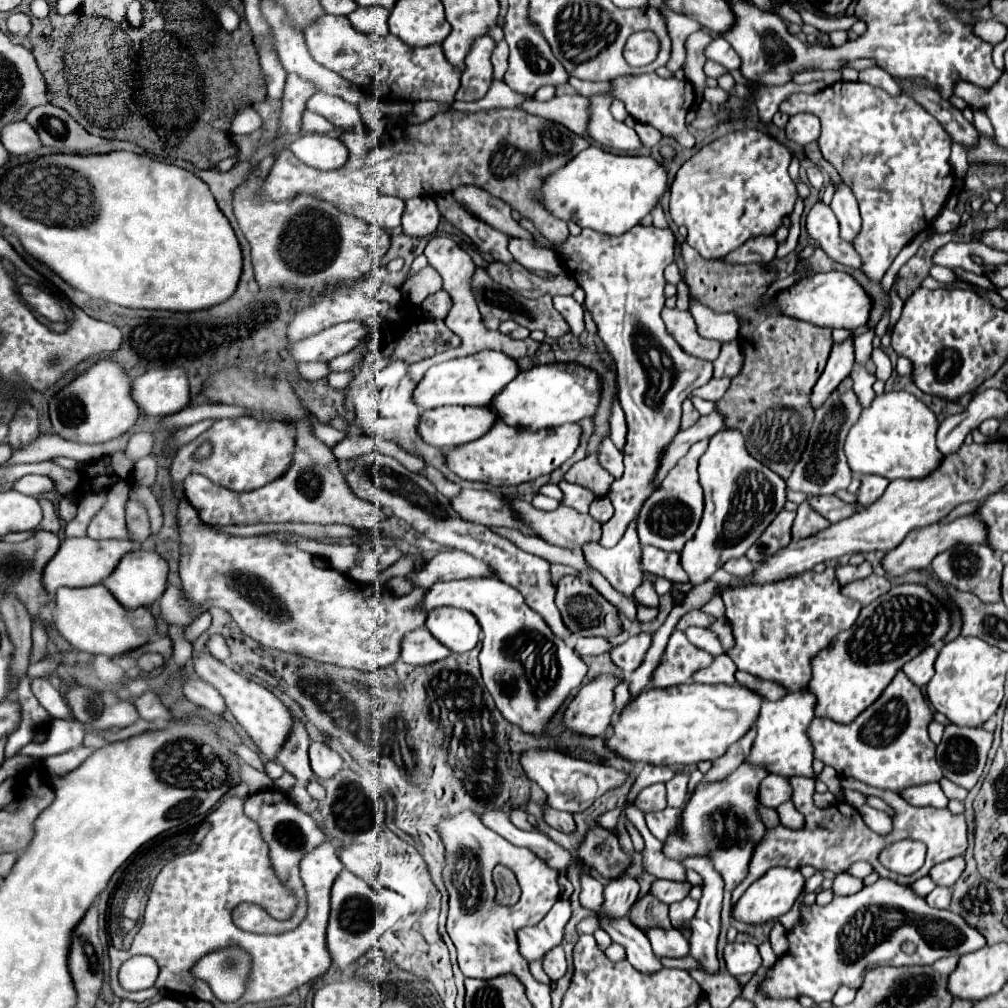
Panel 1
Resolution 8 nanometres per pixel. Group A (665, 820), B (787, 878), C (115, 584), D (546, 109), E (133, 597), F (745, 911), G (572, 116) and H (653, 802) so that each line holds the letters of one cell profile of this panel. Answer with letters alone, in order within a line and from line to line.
A
B F
C E
D G
H

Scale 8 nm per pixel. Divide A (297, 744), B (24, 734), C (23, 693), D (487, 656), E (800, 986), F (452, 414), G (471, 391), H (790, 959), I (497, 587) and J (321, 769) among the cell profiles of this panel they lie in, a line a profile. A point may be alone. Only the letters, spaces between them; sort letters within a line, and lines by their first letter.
A
B C
D I
E H
F
G
J

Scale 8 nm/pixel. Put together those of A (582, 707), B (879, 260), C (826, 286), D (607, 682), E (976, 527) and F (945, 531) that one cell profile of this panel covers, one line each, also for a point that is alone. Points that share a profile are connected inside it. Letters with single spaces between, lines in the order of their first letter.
A D
B
C
E F

